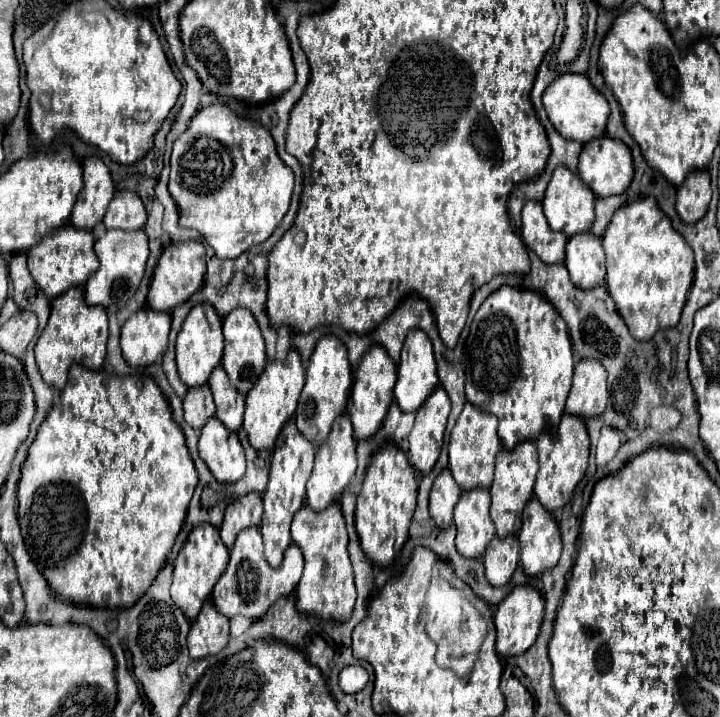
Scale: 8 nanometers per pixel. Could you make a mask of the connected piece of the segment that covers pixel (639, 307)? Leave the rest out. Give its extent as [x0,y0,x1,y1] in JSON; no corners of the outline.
[602,197,694,341]

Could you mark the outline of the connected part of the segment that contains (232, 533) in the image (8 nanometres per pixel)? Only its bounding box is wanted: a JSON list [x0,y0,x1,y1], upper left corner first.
[220,491,262,549]

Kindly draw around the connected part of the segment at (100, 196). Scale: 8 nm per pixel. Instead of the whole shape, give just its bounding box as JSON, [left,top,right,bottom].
[72,157,114,231]

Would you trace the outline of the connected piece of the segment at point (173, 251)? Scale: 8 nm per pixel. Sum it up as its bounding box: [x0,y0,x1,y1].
[148,239,206,311]

